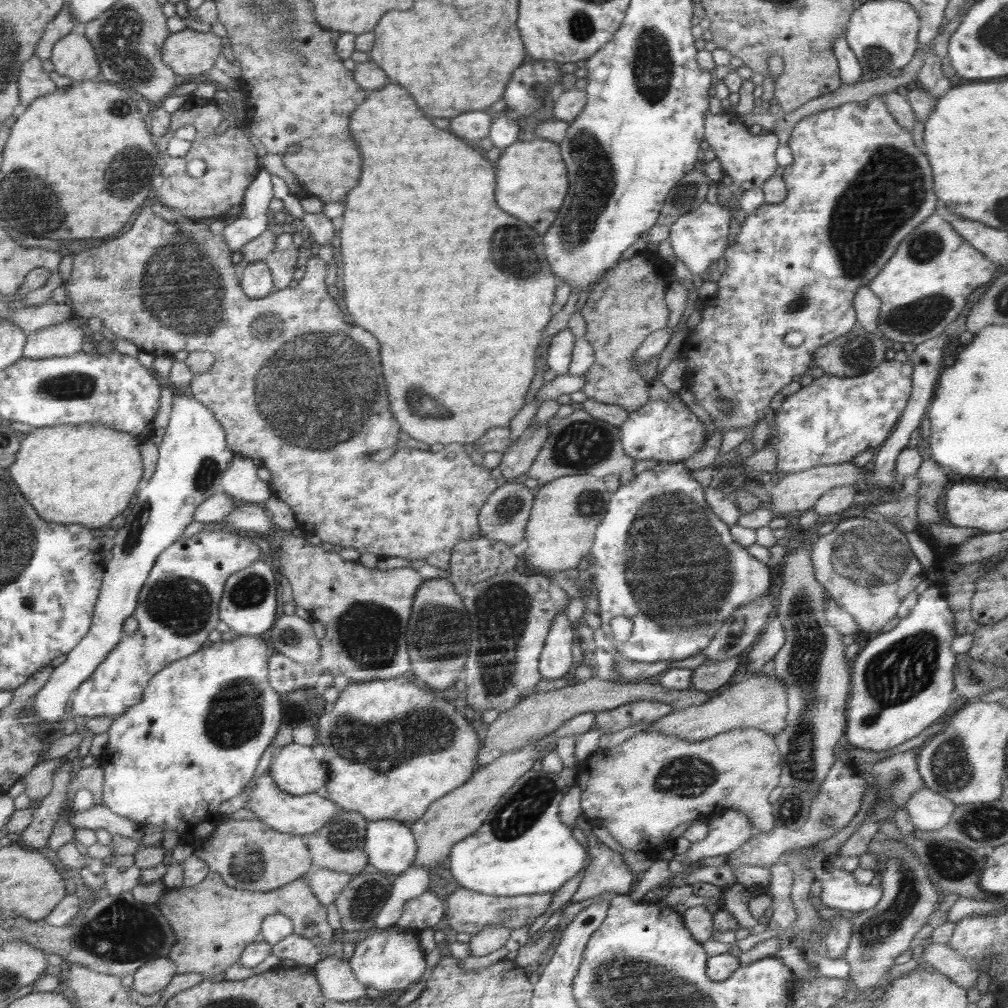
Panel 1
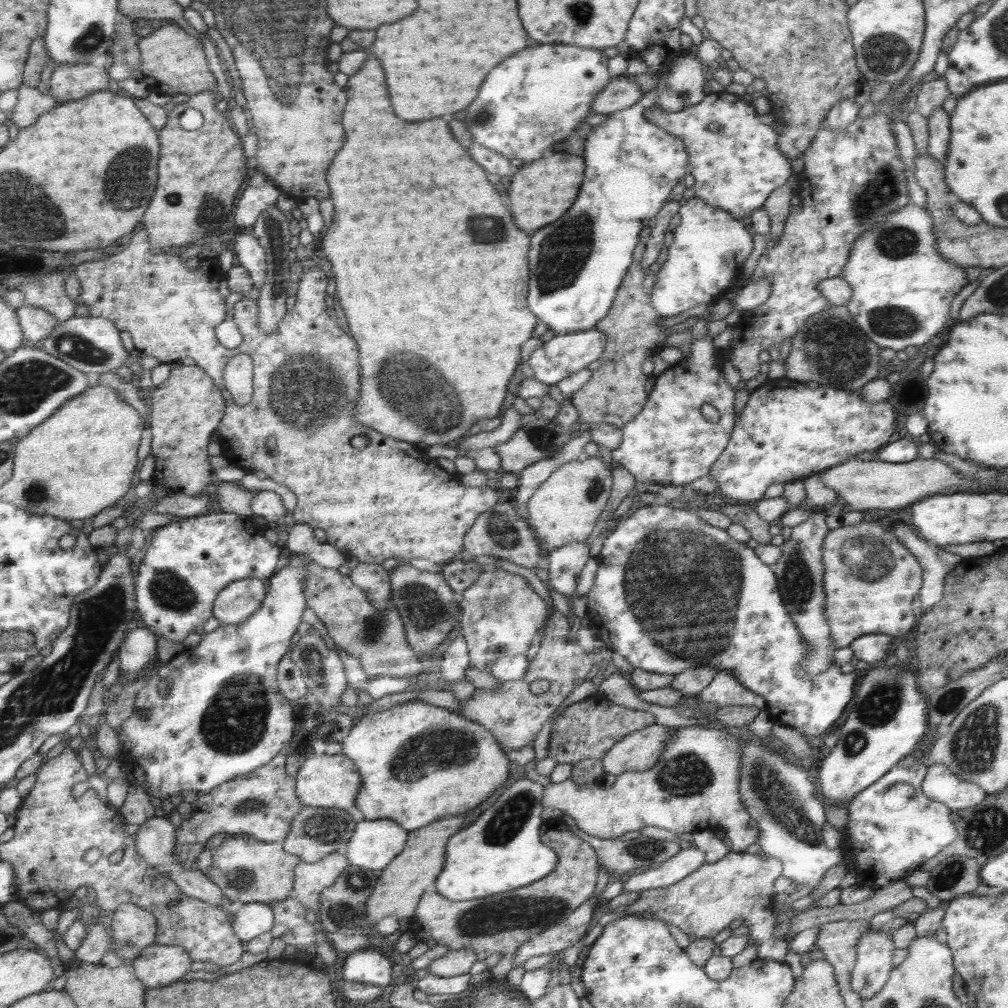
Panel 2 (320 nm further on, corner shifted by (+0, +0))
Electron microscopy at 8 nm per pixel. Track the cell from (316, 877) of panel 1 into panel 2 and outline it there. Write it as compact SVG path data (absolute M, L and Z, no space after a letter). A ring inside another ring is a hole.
M341 853L330 854L318 862L301 861L296 868L297 881L293 884L290 896L294 896L304 906L310 906L317 912L321 892L332 886L348 865L349 861Z

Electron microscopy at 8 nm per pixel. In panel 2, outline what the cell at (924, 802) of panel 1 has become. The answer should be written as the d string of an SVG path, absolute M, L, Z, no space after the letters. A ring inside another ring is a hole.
M933 764L927 768L922 781L922 794L932 800L941 802L950 810L960 810L976 806L987 795L972 782L956 778L946 765Z

